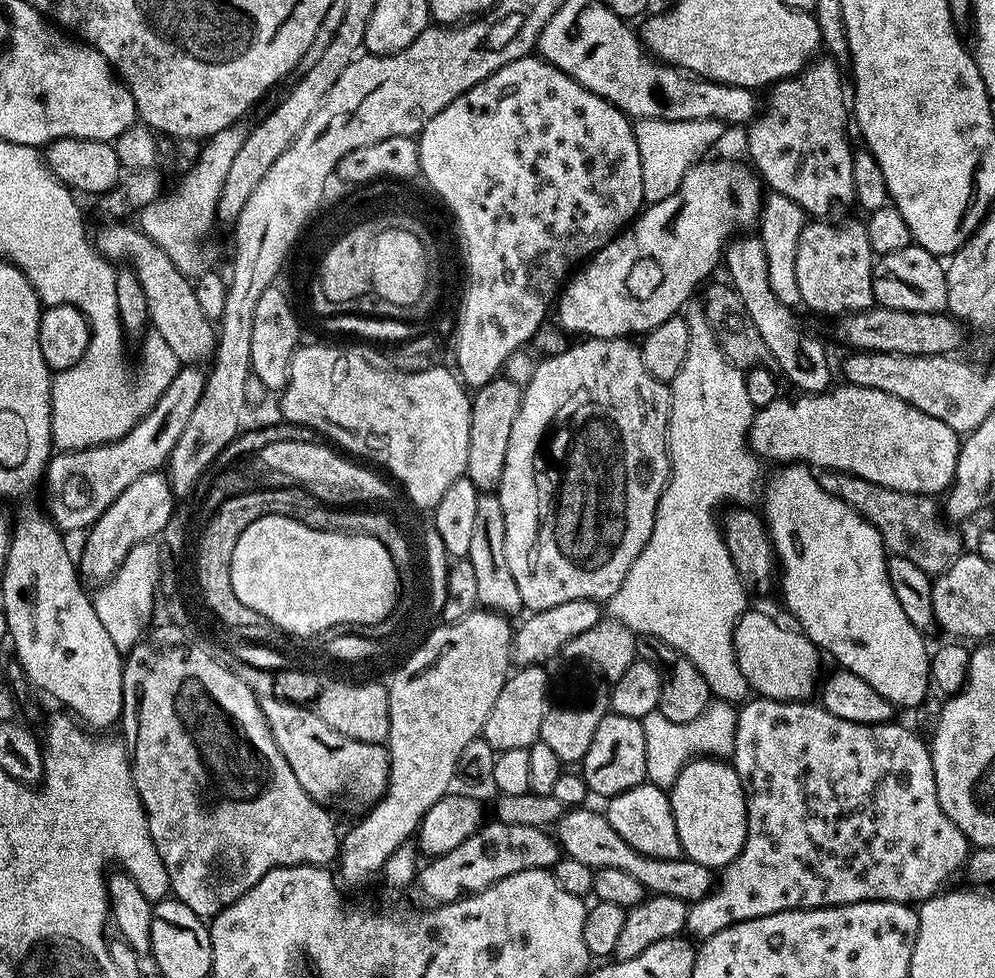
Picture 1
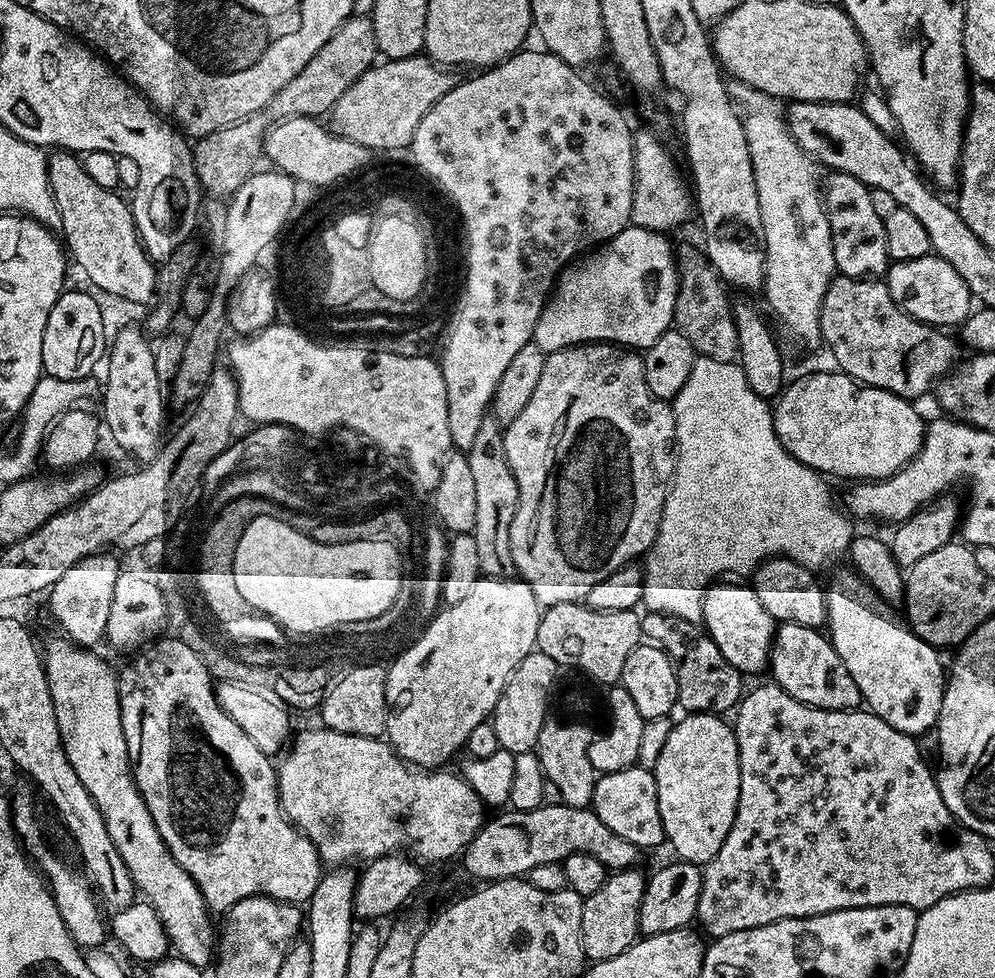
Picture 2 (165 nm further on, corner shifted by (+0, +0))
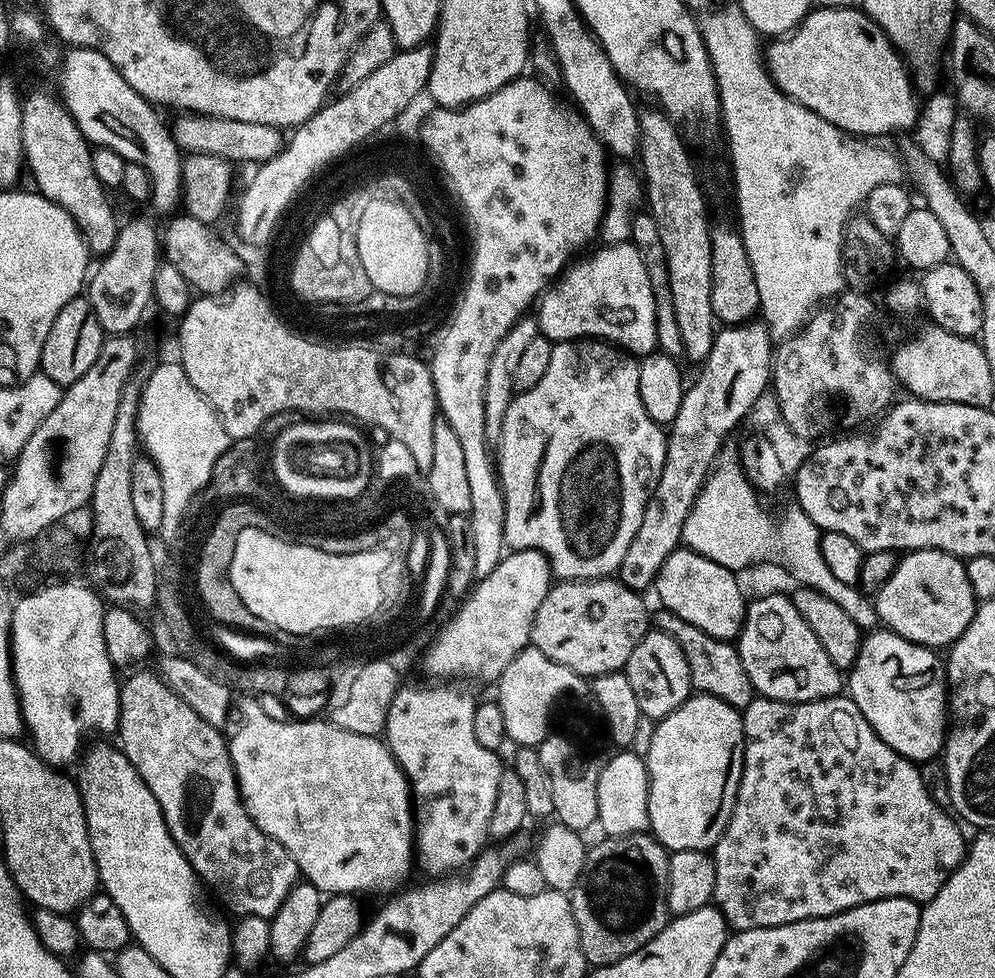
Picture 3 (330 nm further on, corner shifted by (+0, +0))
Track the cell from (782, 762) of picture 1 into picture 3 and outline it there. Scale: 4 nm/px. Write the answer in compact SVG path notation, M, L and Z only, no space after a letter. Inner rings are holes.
M841 694L839 696L831 696L825 700L811 700L805 704L787 704L781 700L771 700L765 696L757 695L743 708L742 715L744 718L744 769L742 770L738 794L736 795L736 801L734 802L732 813L728 819L728 825L724 833L720 835L720 840L716 843L715 849L712 852L712 861L714 862L714 894L712 898L714 907L726 918L729 929L735 930L736 932L745 932L746 930L758 930L759 928L786 926L799 920L813 920L814 918L822 918L823 916L833 916L839 912L845 912L851 908L868 904L872 900L885 900L886 898L894 898L895 896L917 902L927 902L936 897L938 890L942 890L945 882L952 877L952 871L964 861L966 855L966 840L964 844L964 836L960 833L961 825L957 823L951 815L948 817L947 814L944 813L947 811L945 811L941 805L936 804L934 798L930 798L926 786L922 786L922 774L920 773L919 767L917 767L913 761L907 760L902 754L890 750L890 746L886 746L886 742L882 742L882 738L878 738L878 734L874 734L870 722L866 722L866 718L862 718L862 710L858 710L858 706L852 699L847 695Z

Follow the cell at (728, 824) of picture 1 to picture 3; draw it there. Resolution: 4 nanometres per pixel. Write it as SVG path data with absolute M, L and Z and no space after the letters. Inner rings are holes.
M689 696L678 710L657 723L646 763L651 835L669 853L715 849L728 825L744 769L741 709L713 696Z

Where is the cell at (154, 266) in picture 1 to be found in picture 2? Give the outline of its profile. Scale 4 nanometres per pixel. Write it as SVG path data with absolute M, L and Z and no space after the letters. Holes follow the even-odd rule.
M56 150L48 156L48 185L54 194L54 202L58 206L60 215L58 232L62 237L63 247L70 253L71 259L72 256L76 259L76 264L84 271L85 278L93 284L91 287L101 288L106 295L117 296L120 300L129 300L132 304L151 305L158 292L156 283L158 268L144 253L142 242L137 237L136 223L132 217L129 201L125 197L123 200L119 196L121 195L119 191L98 186L98 182L94 182L94 178L86 174L81 157L67 150Z

